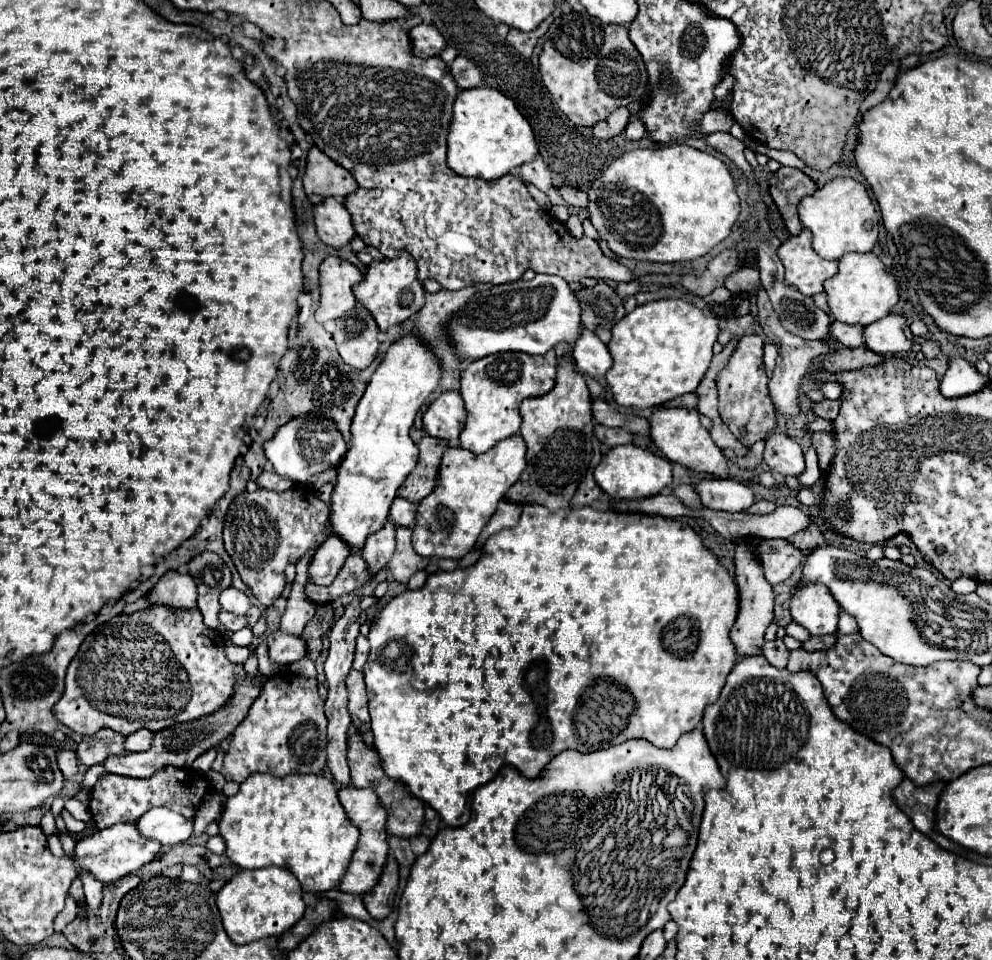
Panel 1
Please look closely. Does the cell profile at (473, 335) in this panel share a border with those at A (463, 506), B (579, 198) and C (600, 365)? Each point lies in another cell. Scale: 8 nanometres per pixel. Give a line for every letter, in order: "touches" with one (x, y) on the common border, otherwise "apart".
A: apart
B: apart
C: touches (579, 337)

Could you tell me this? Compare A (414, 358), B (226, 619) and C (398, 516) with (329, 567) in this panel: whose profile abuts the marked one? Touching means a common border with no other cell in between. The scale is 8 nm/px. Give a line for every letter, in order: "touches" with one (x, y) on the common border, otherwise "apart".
A: touches (344, 539)
B: apart
C: apart

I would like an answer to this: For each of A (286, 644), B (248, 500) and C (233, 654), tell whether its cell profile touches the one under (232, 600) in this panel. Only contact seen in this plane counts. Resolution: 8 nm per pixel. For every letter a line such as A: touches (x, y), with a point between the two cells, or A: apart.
A: apart
B: touches (250, 595)
C: apart

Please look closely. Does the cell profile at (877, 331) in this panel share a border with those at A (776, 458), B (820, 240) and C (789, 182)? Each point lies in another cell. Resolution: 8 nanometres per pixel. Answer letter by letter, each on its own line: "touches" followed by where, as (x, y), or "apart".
A: apart
B: apart
C: apart

